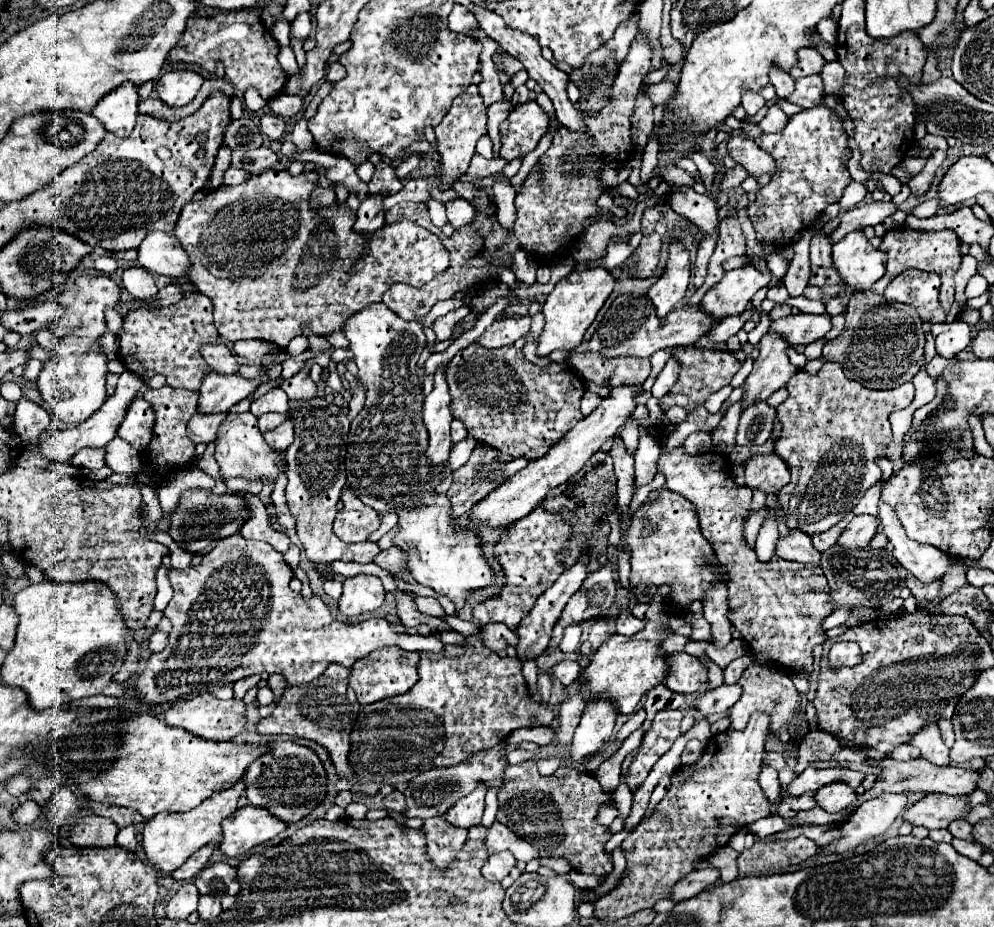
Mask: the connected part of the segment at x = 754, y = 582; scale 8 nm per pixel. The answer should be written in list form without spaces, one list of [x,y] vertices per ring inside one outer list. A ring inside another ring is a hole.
[[[684,445],[670,451],[662,449],[658,459],[658,471],[666,477],[666,489],[694,503],[700,529],[730,575],[728,619],[732,627],[752,651],[766,655],[772,663],[780,663],[788,673],[810,677],[814,671],[814,647],[828,639],[822,629],[824,619],[832,613],[828,581],[820,565],[786,561],[778,555],[764,563],[756,557],[756,551],[744,539],[744,525],[752,511],[752,491],[734,483],[726,471],[728,465],[730,461],[718,453],[688,455]]]

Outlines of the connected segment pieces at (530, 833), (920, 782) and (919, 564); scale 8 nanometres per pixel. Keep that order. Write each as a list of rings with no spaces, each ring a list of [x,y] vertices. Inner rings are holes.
[[[506,765],[502,779],[504,783],[498,791],[498,823],[504,823],[524,839],[532,837],[542,857],[564,857],[572,869],[580,873],[608,875],[612,871],[610,857],[604,853],[604,843],[610,835],[606,827],[596,823],[598,805],[610,797],[602,791],[592,773],[566,767],[552,777],[542,777],[536,773],[536,767]],[[542,781],[546,781],[548,787],[544,787]]]
[[[866,755],[866,763],[880,769],[880,775],[874,783],[874,789],[868,789],[868,799],[880,793],[908,793],[908,791],[922,791],[922,793],[946,793],[946,795],[970,795],[976,789],[978,771],[968,771],[960,767],[936,767],[926,759],[910,759],[910,761],[896,761],[892,757],[872,759]]]
[[[880,501],[880,519],[882,519],[882,531],[894,547],[892,555],[908,573],[926,583],[932,579],[940,579],[948,571],[950,557],[932,545],[922,545],[908,539],[892,507],[888,507],[882,501]]]

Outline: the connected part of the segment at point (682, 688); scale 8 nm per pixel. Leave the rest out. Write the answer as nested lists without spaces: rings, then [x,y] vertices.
[[[670,653],[666,659],[666,687],[676,693],[696,693],[706,681],[708,669],[704,669],[702,661],[698,657],[692,657],[688,653]]]

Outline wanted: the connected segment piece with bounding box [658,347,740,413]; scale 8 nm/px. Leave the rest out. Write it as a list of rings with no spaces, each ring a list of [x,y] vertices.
[[[684,347],[678,349],[674,353],[674,357],[678,357],[678,361],[682,363],[678,381],[674,383],[674,387],[670,389],[670,393],[658,401],[662,411],[668,411],[674,405],[684,407],[688,413],[694,411],[696,407],[704,405],[706,399],[720,391],[724,385],[728,385],[732,381],[732,377],[736,375],[736,371],[740,369],[740,361],[736,359],[736,355],[732,351],[712,351],[712,349],[700,349],[700,347]]]

